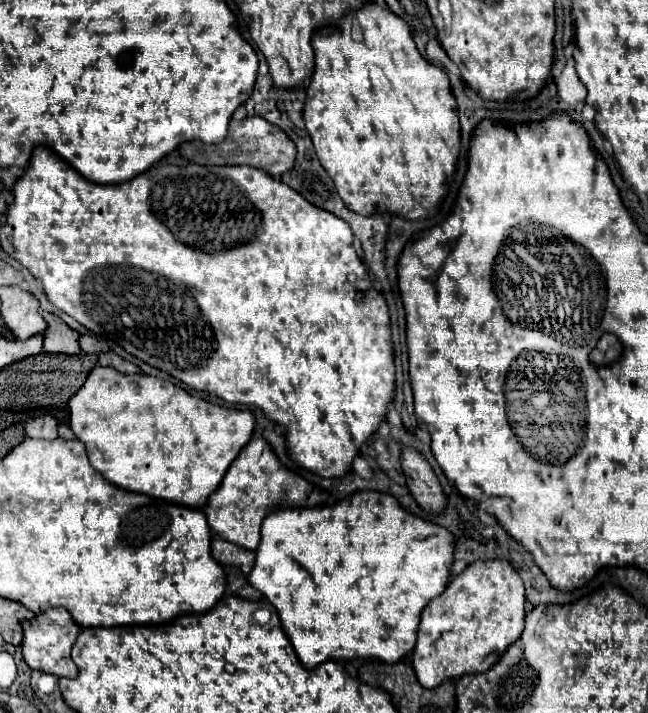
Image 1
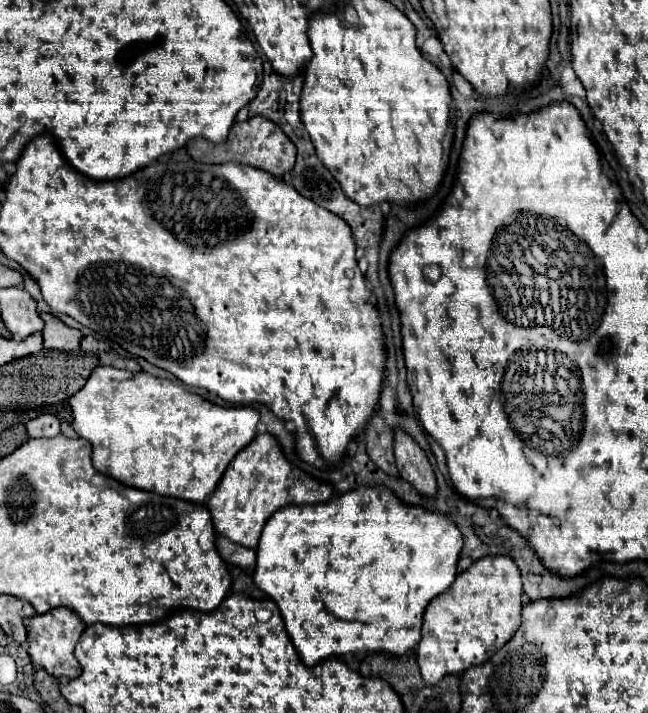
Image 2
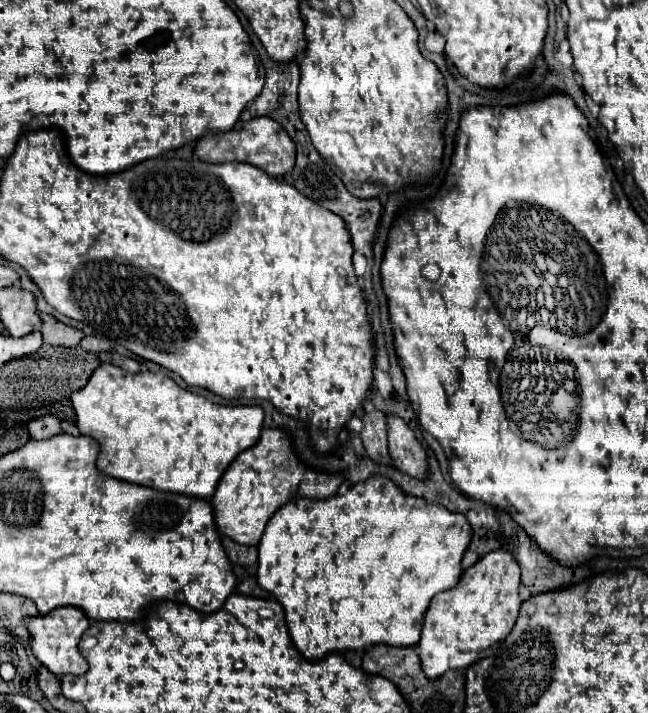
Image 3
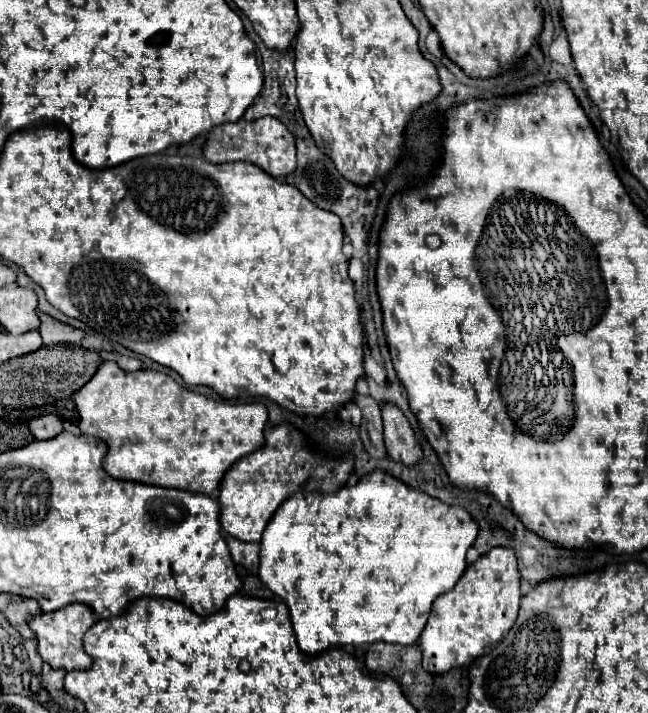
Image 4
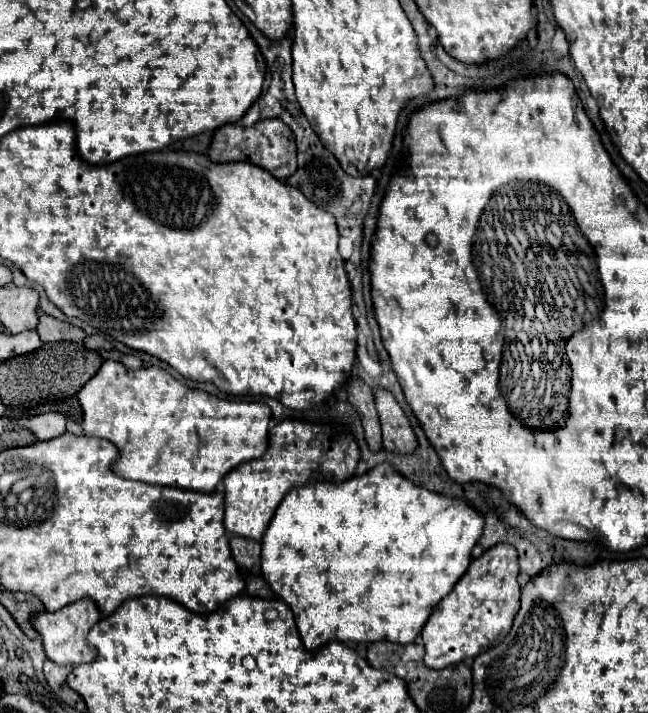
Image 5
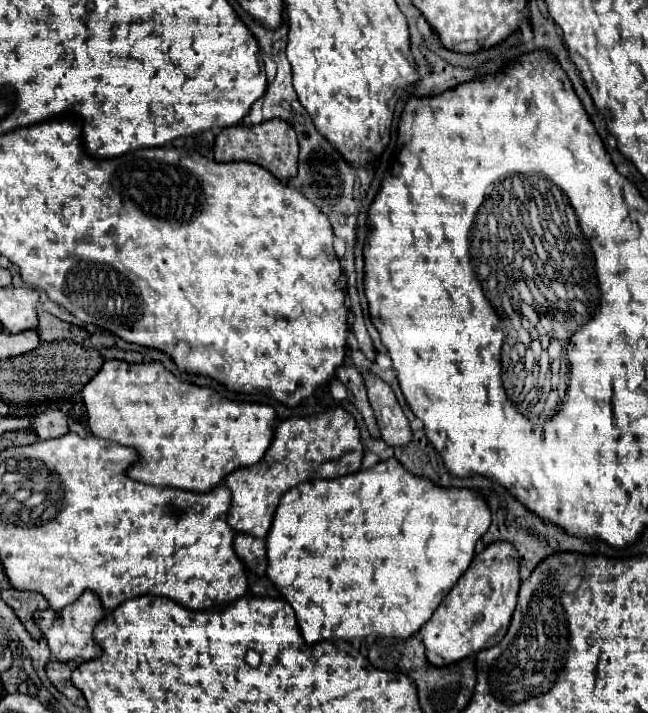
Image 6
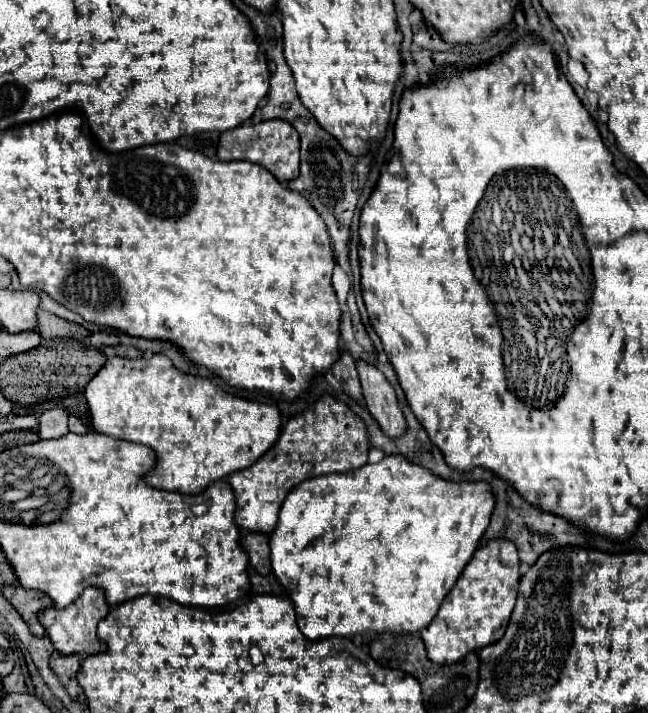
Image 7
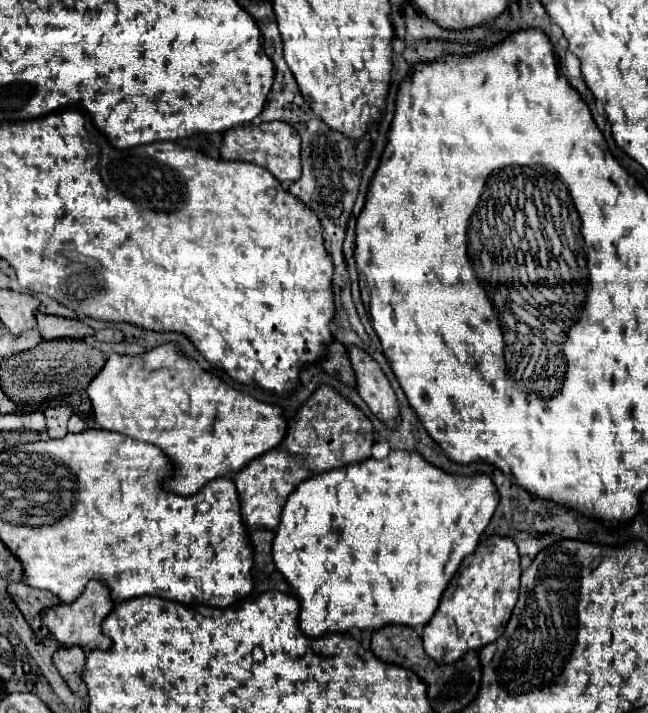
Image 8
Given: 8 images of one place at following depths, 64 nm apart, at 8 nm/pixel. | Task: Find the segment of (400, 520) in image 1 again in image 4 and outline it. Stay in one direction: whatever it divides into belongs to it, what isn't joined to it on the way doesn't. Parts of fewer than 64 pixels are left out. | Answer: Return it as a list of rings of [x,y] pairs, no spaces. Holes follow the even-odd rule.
[[[374,470],[366,476],[362,476],[354,486],[344,486],[334,494],[320,494],[320,492],[298,492],[292,494],[286,502],[282,502],[282,506],[276,510],[274,518],[268,522],[264,534],[262,534],[262,542],[260,542],[260,580],[266,588],[270,588],[274,594],[278,594],[284,604],[290,610],[290,620],[292,620],[292,628],[296,634],[296,642],[300,646],[300,650],[304,654],[320,654],[326,652],[330,648],[336,646],[360,646],[360,644],[372,644],[372,642],[390,642],[390,644],[414,644],[420,638],[420,632],[426,626],[432,602],[452,590],[456,586],[456,582],[460,580],[460,576],[466,570],[466,550],[474,544],[478,534],[478,526],[476,522],[470,518],[470,514],[466,514],[464,508],[460,506],[448,506],[436,498],[430,498],[428,494],[414,490],[410,486],[406,486],[404,482],[392,478],[386,472]]]

